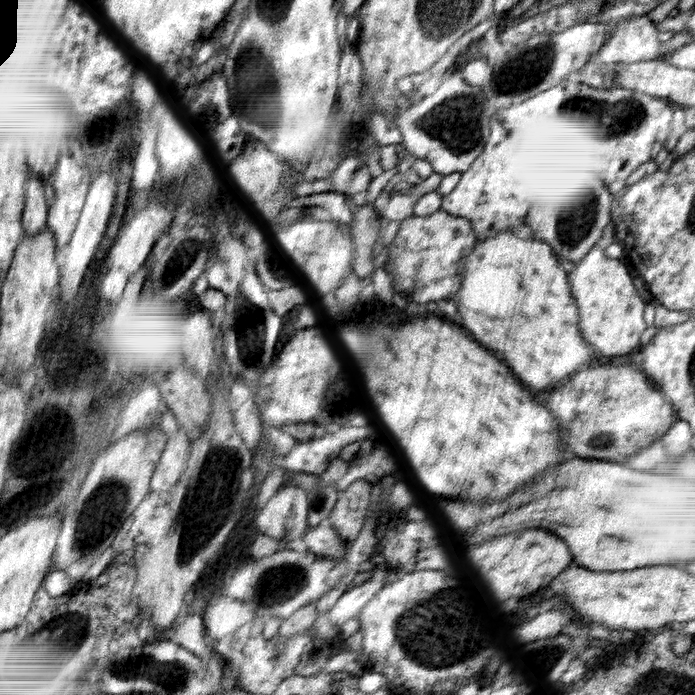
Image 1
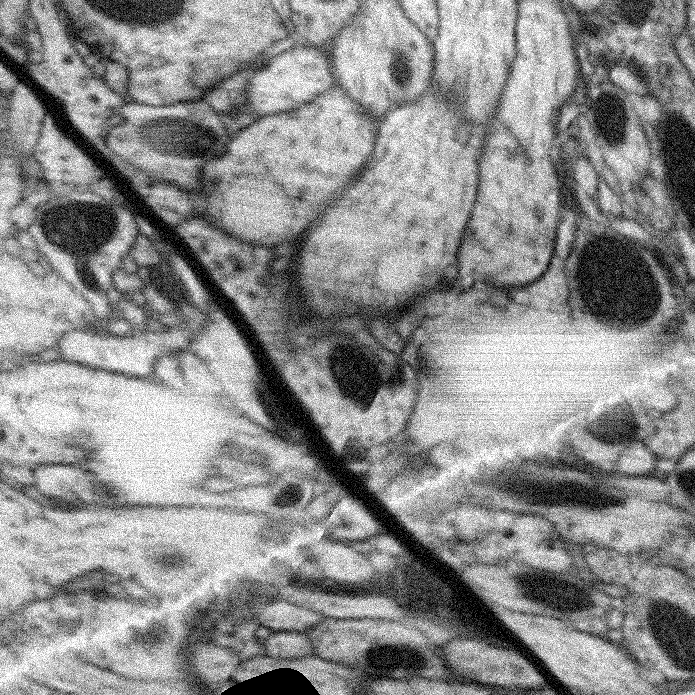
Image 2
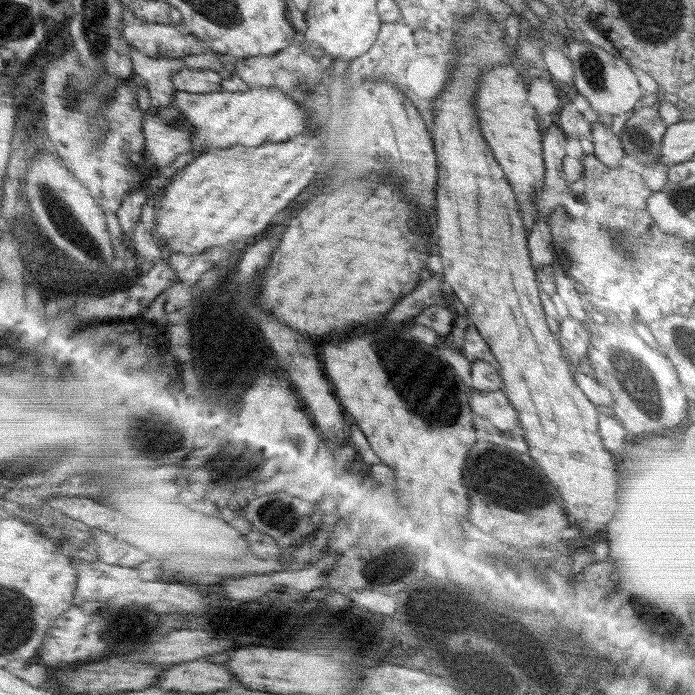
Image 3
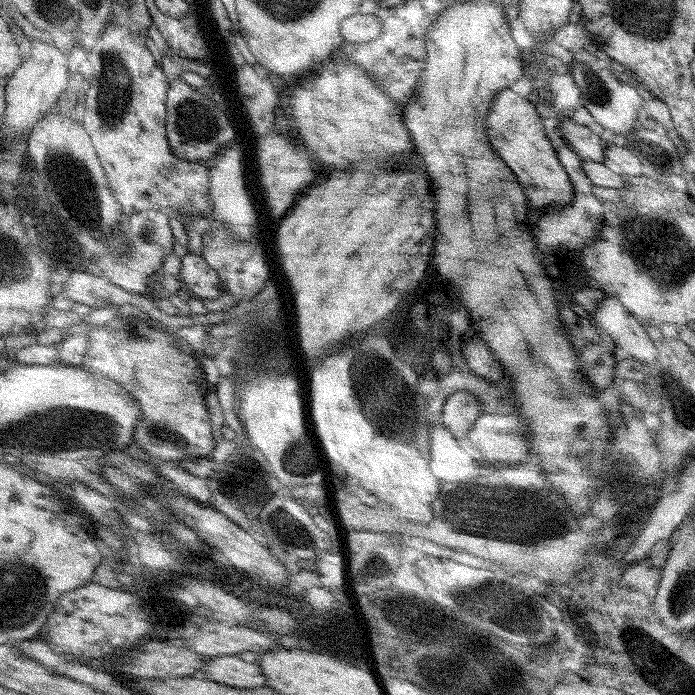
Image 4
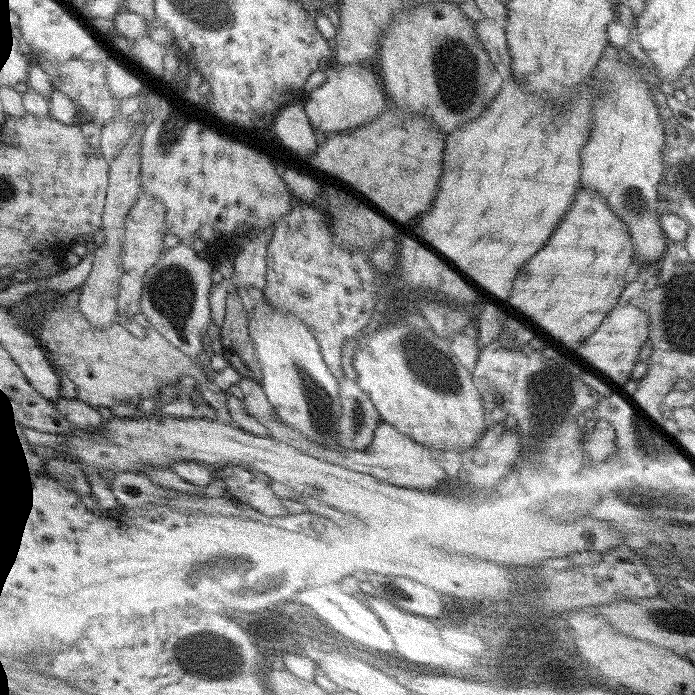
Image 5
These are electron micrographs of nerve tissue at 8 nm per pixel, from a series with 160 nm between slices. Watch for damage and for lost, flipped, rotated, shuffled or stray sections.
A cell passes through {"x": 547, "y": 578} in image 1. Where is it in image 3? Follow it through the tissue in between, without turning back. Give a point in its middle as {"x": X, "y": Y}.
{"x": 514, "y": 134}

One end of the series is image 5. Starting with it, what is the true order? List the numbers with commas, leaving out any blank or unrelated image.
5, 2, 1, 4, 3

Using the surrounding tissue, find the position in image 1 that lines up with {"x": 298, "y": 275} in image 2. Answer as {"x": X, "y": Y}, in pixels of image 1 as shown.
{"x": 436, "y": 340}

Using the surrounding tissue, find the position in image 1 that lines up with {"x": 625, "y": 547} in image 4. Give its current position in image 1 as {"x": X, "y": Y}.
{"x": 167, "y": 604}

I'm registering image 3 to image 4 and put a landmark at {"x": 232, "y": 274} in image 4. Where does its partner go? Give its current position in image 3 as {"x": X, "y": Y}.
{"x": 198, "y": 263}

